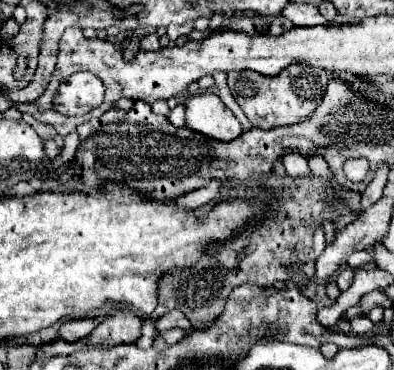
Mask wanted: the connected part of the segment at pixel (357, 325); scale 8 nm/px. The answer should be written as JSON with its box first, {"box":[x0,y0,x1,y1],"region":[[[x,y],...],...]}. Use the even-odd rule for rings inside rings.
{"box":[350,316,374,338],"region":[[[358,316],[358,318],[350,320],[350,324],[352,324],[352,334],[358,336],[358,338],[366,336],[366,334],[372,330],[372,326],[374,326],[368,316]]]}

